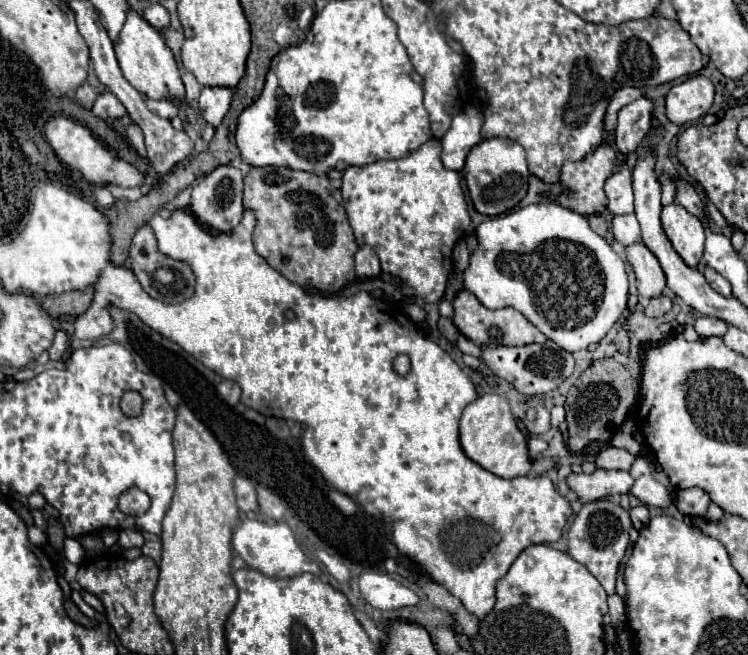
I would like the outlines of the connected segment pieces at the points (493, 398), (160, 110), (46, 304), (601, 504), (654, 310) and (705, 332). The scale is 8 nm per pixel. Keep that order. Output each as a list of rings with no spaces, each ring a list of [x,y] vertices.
[[[480,395],[472,401],[462,417],[460,417],[460,445],[468,459],[478,463],[482,469],[502,477],[514,479],[520,475],[528,475],[532,463],[526,453],[526,435],[520,431],[508,401],[502,395]]]
[[[146,99],[146,105],[148,105],[148,109],[150,109],[152,113],[156,113],[156,115],[160,115],[160,117],[166,117],[166,119],[178,115],[178,107],[176,107],[176,103],[170,101],[170,99],[162,99],[162,101]]]
[[[88,287],[84,291],[68,291],[62,295],[44,295],[40,299],[40,303],[52,317],[58,317],[58,315],[78,317],[92,305],[92,295],[94,295],[94,287]]]
[[[598,499],[582,507],[582,511],[574,517],[574,525],[568,533],[568,547],[570,547],[568,555],[578,563],[582,563],[600,581],[600,585],[608,595],[614,595],[616,573],[628,549],[630,529],[632,529],[632,521],[628,509],[620,507],[610,499]]]
[[[660,295],[660,297],[656,297],[656,299],[650,299],[650,305],[644,309],[644,313],[646,313],[648,317],[660,317],[660,315],[668,313],[670,307],[672,307],[672,301],[670,301],[668,297]]]
[[[704,315],[704,317],[698,317],[694,321],[694,329],[698,331],[700,337],[712,337],[712,335],[722,337],[724,331],[728,329],[728,323],[724,323],[722,319],[714,319],[714,317]]]

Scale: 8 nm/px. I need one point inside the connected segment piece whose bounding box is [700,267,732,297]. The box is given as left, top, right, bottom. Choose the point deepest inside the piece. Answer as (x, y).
(715, 280)

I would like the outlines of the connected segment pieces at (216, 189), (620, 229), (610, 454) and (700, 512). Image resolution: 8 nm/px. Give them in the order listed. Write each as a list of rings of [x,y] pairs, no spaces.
[[[220,165],[212,173],[204,177],[204,181],[192,189],[192,197],[188,203],[188,211],[200,221],[204,227],[216,233],[230,233],[242,219],[242,175],[234,167]]]
[[[614,215],[612,217],[612,233],[622,245],[640,241],[640,225],[634,215]]]
[[[606,447],[598,457],[596,457],[596,465],[602,469],[622,469],[628,471],[632,467],[632,463],[636,461],[638,455],[628,453],[626,449],[618,449],[618,447]]]
[[[694,487],[694,489],[682,489],[682,491],[676,491],[674,495],[674,503],[678,507],[678,511],[682,515],[688,515],[688,517],[704,517],[708,505],[710,505],[710,497],[706,491]]]

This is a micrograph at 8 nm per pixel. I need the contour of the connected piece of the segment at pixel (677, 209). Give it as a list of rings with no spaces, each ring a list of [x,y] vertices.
[[[670,203],[662,207],[662,227],[676,253],[688,267],[698,267],[704,253],[704,229],[702,223],[688,213],[682,205]]]

